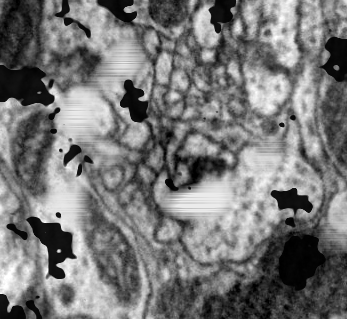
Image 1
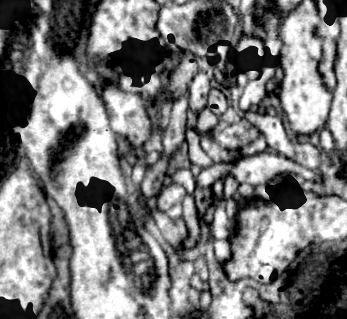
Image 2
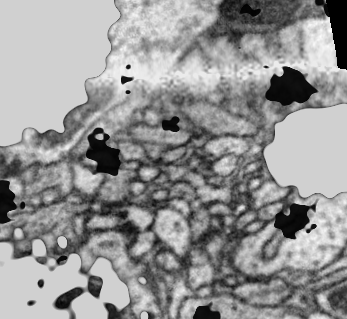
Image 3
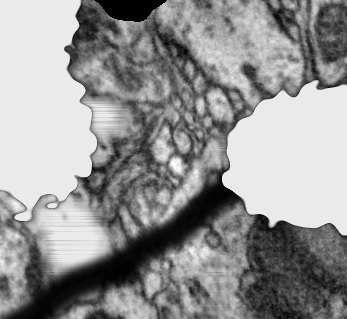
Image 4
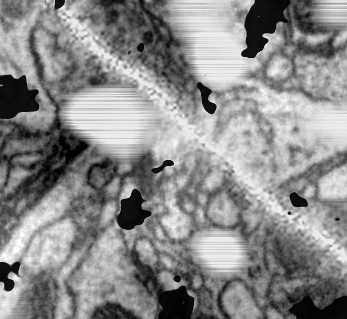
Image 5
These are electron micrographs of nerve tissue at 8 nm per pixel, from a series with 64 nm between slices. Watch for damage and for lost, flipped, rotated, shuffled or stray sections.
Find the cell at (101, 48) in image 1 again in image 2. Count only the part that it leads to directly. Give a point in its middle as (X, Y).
(123, 28)

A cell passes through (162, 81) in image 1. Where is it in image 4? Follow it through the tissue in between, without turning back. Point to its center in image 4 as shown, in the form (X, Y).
(161, 149)

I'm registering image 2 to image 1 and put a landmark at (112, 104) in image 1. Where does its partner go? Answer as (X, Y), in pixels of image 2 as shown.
(150, 121)

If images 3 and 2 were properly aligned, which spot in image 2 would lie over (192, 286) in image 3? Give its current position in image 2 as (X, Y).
(320, 166)

